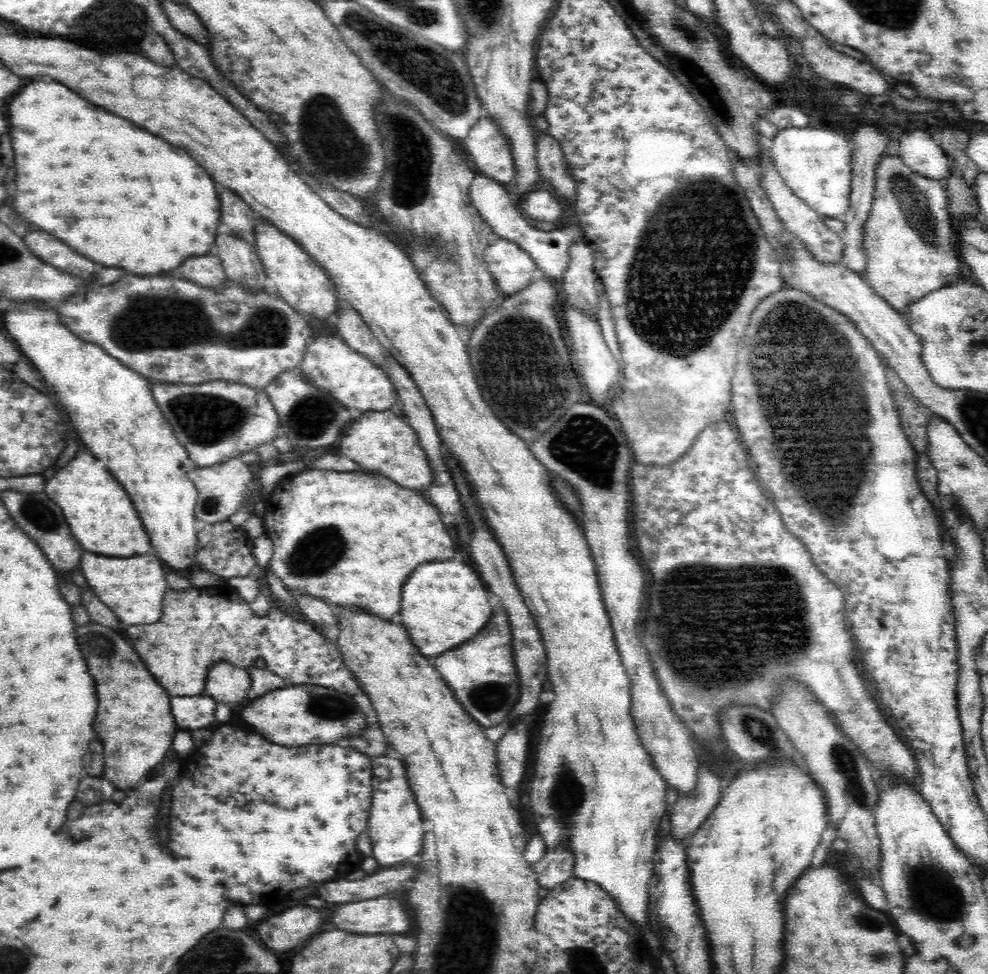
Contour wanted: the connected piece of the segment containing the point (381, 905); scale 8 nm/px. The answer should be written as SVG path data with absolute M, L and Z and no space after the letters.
M374 898L336 906L332 924L356 934L406 934L412 928L412 918L400 900Z

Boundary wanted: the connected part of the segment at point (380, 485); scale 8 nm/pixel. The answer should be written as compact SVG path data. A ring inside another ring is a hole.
M312 467L289 473L265 498L263 525L273 542L268 571L275 572L288 592L314 595L332 606L358 607L391 619L400 612L402 588L416 566L424 562L448 560L456 554L456 544L442 523L442 514L422 492L394 483L382 473L366 471L336 472Z

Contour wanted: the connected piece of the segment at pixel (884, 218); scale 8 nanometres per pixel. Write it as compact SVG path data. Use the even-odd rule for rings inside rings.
M886 154L880 159L875 168L873 207L864 223L862 250L867 256L864 277L874 292L900 314L907 311L911 302L961 279L956 226L951 218L948 194L942 181L912 171L898 156Z

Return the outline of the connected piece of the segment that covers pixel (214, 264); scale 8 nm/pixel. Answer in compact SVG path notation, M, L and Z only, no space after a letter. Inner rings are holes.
M214 255L193 256L184 260L178 268L170 272L174 277L182 277L204 287L219 285L227 278L222 261Z

